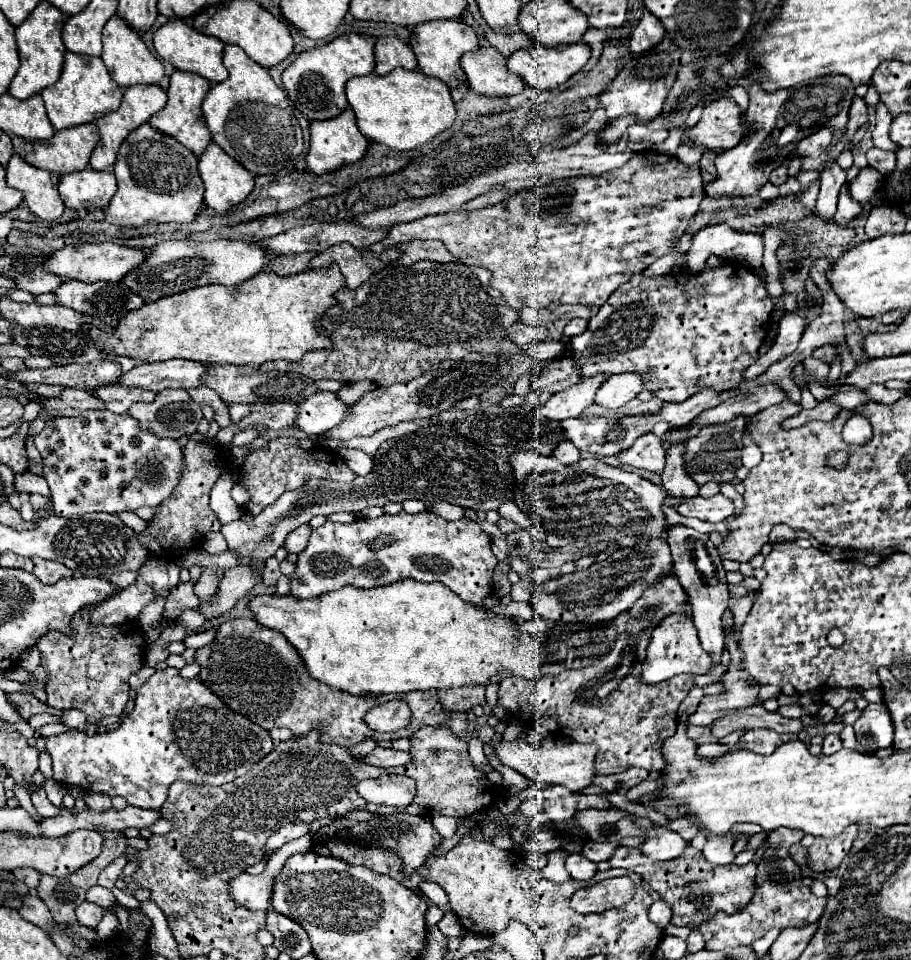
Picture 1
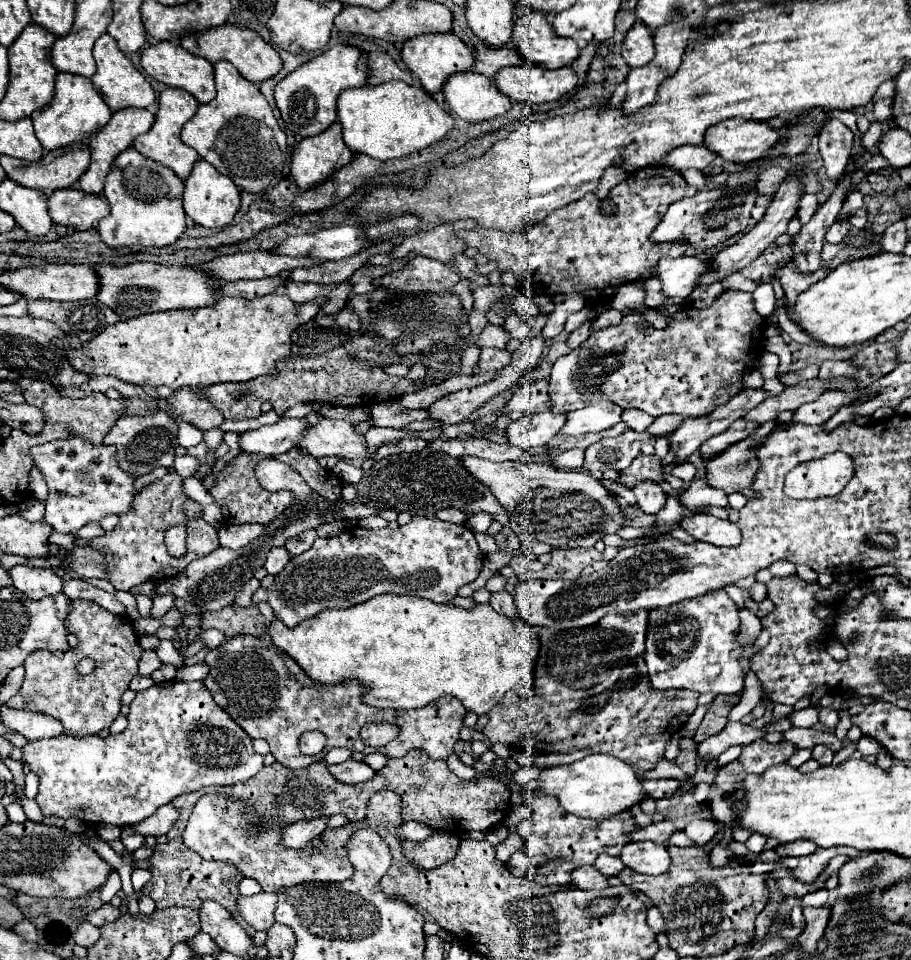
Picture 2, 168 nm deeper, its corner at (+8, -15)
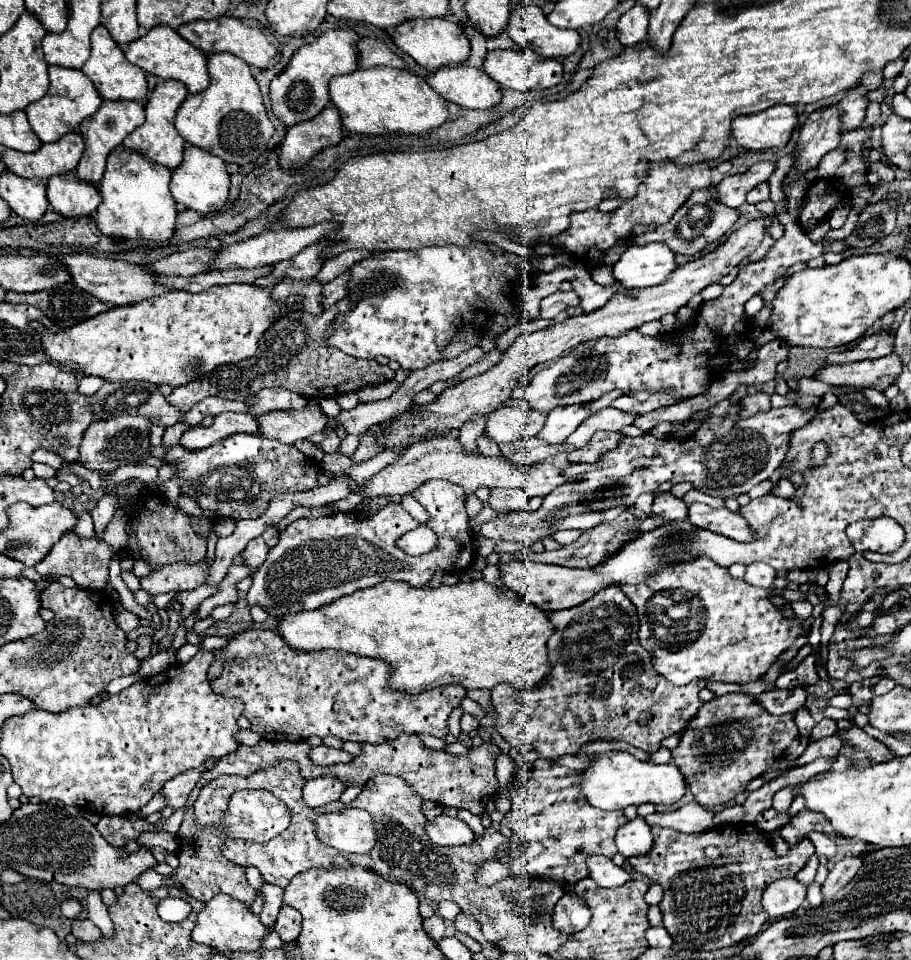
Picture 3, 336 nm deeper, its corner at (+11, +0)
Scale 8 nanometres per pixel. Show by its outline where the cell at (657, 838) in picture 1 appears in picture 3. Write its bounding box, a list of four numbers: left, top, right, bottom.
[615,817,653,859]

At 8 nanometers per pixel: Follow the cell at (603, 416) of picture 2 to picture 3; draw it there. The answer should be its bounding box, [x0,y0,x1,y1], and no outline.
[537,403,593,445]

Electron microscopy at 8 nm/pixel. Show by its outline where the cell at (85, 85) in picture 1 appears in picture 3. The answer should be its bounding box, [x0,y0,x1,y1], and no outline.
[25,67,103,143]

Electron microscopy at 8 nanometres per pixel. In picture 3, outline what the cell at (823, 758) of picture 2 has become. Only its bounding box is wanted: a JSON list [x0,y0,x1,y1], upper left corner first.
[813,717,837,739]

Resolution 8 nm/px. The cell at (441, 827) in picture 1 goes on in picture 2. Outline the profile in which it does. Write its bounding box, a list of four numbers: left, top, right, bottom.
[399,821,433,842]

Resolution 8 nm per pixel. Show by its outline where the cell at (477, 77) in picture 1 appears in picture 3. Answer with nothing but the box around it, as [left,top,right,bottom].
[427,65,501,109]

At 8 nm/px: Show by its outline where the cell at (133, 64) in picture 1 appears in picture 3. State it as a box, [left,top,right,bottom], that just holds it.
[81,25,147,101]

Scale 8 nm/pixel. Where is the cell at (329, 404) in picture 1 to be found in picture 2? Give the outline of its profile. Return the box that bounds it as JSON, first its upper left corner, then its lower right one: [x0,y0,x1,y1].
[240,418,310,456]

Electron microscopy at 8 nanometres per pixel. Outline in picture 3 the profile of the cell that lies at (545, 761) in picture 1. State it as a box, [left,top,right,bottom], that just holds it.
[581,751,687,811]

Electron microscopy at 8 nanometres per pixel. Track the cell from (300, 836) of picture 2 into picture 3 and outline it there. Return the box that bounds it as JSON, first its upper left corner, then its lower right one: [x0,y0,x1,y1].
[303,777,347,807]

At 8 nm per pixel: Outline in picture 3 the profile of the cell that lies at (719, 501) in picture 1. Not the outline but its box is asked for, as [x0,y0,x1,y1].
[689,503,755,543]

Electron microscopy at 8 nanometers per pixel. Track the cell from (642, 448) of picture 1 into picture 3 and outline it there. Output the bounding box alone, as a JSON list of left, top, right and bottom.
[651,493,689,521]

